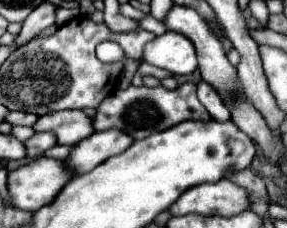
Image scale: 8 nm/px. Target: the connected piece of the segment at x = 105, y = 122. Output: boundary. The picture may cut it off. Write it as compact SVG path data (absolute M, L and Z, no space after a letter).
M193 82L181 84L175 90L167 90L163 86L157 86L157 88L129 86L125 90L115 90L111 96L107 96L103 100L103 104L99 104L97 114L93 116L93 128L95 128L95 132L119 128L119 130L131 134L135 140L139 140L139 138L147 138L155 132L167 130L173 124L179 124L183 120L209 120L209 118L211 118L209 112L199 104L199 100L195 96Z

